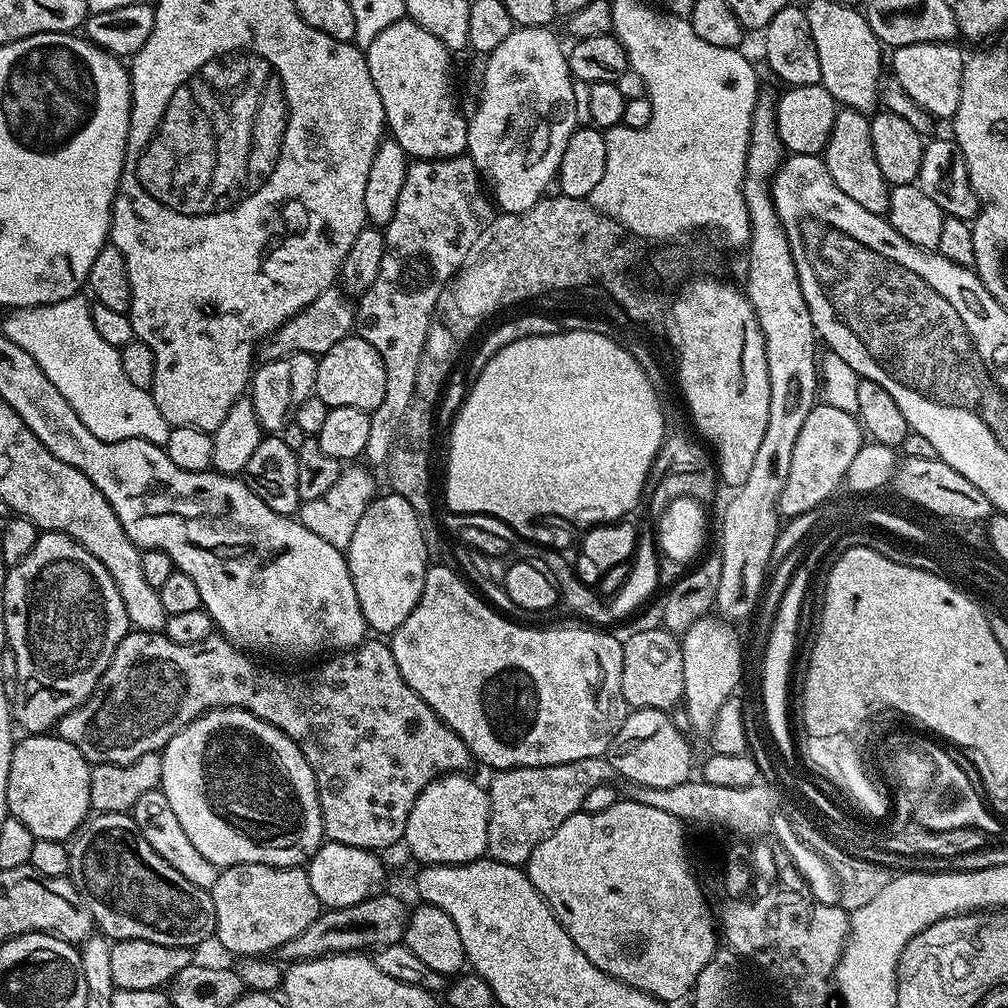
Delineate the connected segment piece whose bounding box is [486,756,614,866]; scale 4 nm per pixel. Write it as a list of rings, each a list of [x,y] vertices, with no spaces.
[[[604,756],[594,758],[582,758],[578,762],[566,762],[558,766],[530,766],[529,768],[506,768],[495,773],[492,781],[487,781],[486,791],[490,802],[490,818],[488,819],[488,851],[487,855],[493,860],[503,864],[517,866],[527,865],[530,854],[566,818],[581,811],[584,807],[586,794],[594,790],[599,784],[612,784],[614,773],[610,762]]]

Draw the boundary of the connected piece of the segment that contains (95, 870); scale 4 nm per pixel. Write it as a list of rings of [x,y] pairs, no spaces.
[[[102,812],[93,815],[71,841],[68,857],[70,858],[68,870],[72,885],[82,894],[82,898],[92,915],[95,927],[109,940],[113,942],[118,940],[145,940],[146,942],[158,942],[158,946],[178,946],[179,948],[195,949],[196,944],[202,943],[203,940],[211,941],[213,939],[216,931],[216,919],[214,918],[214,902],[212,901],[211,891],[207,888],[194,886],[194,882],[182,878],[182,874],[178,874],[178,870],[174,870],[174,866],[170,866],[170,862],[166,862],[166,858],[162,858],[162,854],[154,854],[154,846],[150,846],[150,842],[146,842],[146,838],[142,838],[138,826],[132,821],[132,817],[128,812]]]

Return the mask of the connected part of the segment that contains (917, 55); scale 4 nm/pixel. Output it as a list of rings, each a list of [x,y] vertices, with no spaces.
[[[952,42],[915,44],[897,48],[890,56],[891,75],[900,83],[902,90],[906,90],[906,94],[910,94],[910,98],[937,121],[947,121],[955,116],[958,98],[962,98],[962,70],[966,56],[956,46]]]

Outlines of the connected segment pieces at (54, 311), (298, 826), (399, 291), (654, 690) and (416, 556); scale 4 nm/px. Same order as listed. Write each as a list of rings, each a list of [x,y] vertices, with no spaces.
[[[77,294],[62,302],[43,304],[37,308],[14,308],[7,313],[2,335],[22,346],[38,366],[62,390],[62,398],[74,406],[74,414],[82,418],[82,426],[106,442],[126,438],[142,438],[151,444],[167,445],[170,426],[154,406],[147,388],[134,386],[122,371],[120,349],[110,346],[94,330],[92,304],[89,297]]]
[[[212,708],[209,712],[203,712],[198,719],[192,720],[182,730],[178,730],[178,734],[174,734],[174,738],[170,738],[168,745],[160,752],[160,757],[162,758],[162,778],[160,779],[159,791],[163,792],[166,802],[170,802],[170,810],[174,810],[174,815],[177,816],[178,823],[182,825],[182,830],[186,830],[190,843],[209,862],[214,862],[217,870],[229,868],[235,864],[265,864],[275,868],[304,866],[319,850],[321,844],[325,843],[320,799],[316,789],[314,770],[310,770],[310,762],[306,762],[302,750],[298,750],[294,741],[286,738],[286,734],[282,734],[282,730],[262,722],[262,718],[258,718],[241,708]]]
[[[467,154],[445,160],[413,159],[409,163],[396,213],[383,229],[386,250],[378,278],[354,308],[355,335],[370,342],[382,354],[382,366],[386,366],[386,395],[382,406],[370,413],[370,434],[363,455],[369,465],[387,465],[398,426],[402,426],[402,418],[410,410],[410,398],[414,398],[418,362],[438,298],[468,263],[482,230],[493,219],[493,201],[486,195],[480,172]]]
[[[663,626],[644,628],[623,637],[622,694],[629,709],[662,708],[672,710],[684,699],[682,646],[677,633]]]
[[[391,490],[385,493],[385,496],[377,495],[366,514],[362,514],[346,550],[354,594],[358,594],[358,606],[362,606],[362,618],[376,634],[396,632],[398,626],[410,618],[410,610],[414,610],[418,598],[422,598],[422,586],[430,567],[418,514],[398,493]]]

